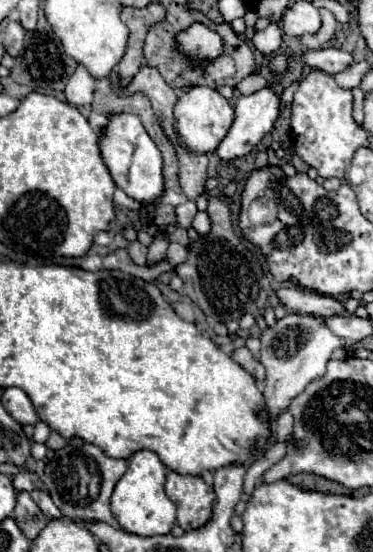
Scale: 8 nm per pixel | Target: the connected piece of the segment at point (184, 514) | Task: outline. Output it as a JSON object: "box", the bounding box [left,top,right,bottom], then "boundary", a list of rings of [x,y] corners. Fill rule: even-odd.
{"box":[165,472,215,532],"boundary":[[[169,472],[165,492],[177,506],[177,524],[185,532],[197,530],[209,522],[215,492],[199,476],[183,476],[177,472]]]}

